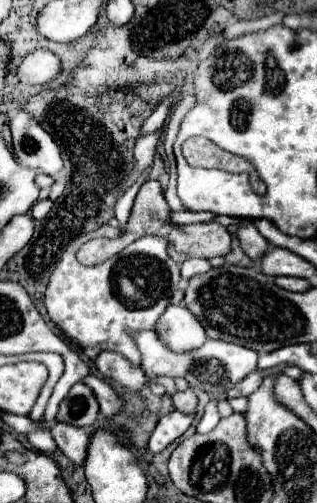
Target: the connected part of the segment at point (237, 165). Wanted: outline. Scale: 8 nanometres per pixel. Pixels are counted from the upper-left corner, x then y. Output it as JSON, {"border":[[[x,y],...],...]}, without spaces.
{"border":[[[188,138],[182,144],[182,154],[192,167],[228,170],[232,173],[247,172],[250,176],[250,186],[256,194],[264,194],[264,182],[260,180],[256,168],[242,156],[228,154],[226,150],[218,148],[214,142],[206,138]]]}

